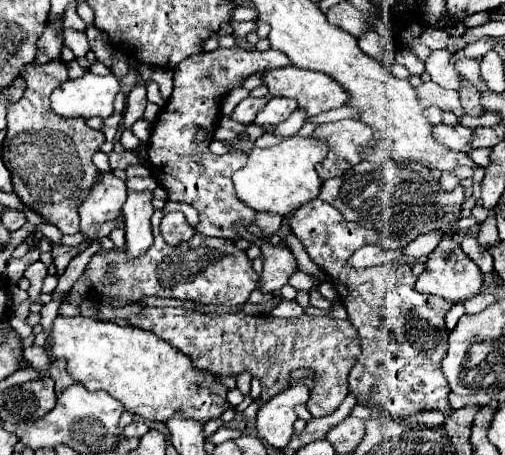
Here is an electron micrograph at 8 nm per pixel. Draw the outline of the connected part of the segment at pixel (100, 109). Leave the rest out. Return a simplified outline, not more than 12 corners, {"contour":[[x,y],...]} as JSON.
{"contour":[[110,73],[64,81],[60,117],[110,117],[120,83]]}

